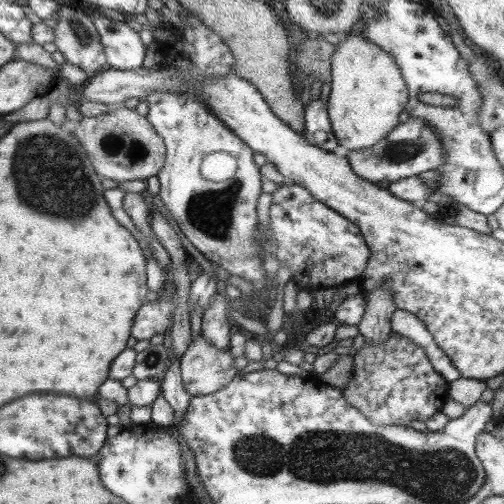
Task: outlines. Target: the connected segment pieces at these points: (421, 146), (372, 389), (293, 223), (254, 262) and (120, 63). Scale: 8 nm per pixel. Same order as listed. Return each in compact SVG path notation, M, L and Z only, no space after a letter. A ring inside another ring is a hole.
M410 118L404 124L397 125L370 148L348 149L345 157L361 179L376 184L382 180L391 183L416 176L420 172L434 171L444 162L444 147L436 129L420 118Z
M393 331L382 345L370 345L365 340L362 348L356 352L353 351L352 355L354 370L352 370L350 382L342 390L343 396L350 405L358 409L364 417L368 417L370 423L374 423L374 425L395 424L410 427L412 420L426 422L428 417L441 412L442 407L449 400L449 383L432 367L424 350L420 346L410 343L405 337L396 335Z
M285 181L278 184L278 188L272 193L272 201L269 209L270 228L267 230L266 243L269 239L275 241L277 250L276 257L281 266L287 266L298 289L315 292L330 287L338 287L344 282L358 278L362 273L368 261L370 260L370 248L366 240L360 236L360 230L351 220L338 214L326 204L318 202L306 188Z
M152 92L146 100L150 110L146 119L162 137L167 150L164 167L157 174L164 208L176 220L188 242L192 242L216 268L224 268L231 275L248 280L262 293L267 292L268 283L258 283L265 277L256 213L263 176L252 158L254 151L212 114L212 108L198 96L188 92ZM216 151L227 152L237 160L234 176L222 182L206 180L200 174L204 157Z
M105 16L93 18L108 64L116 70L134 70L143 66L146 46L140 35L124 21Z

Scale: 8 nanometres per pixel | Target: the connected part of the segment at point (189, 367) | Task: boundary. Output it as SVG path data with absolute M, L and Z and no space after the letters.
M200 334L181 356L181 380L191 397L207 396L228 385L238 370L228 349L213 348Z

